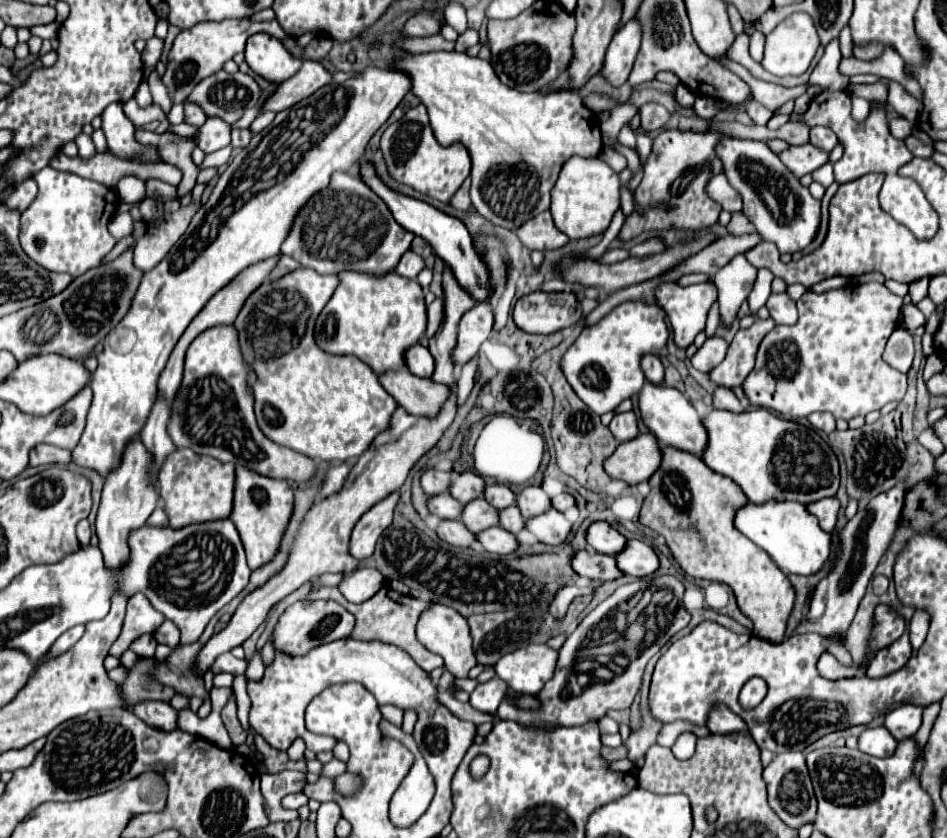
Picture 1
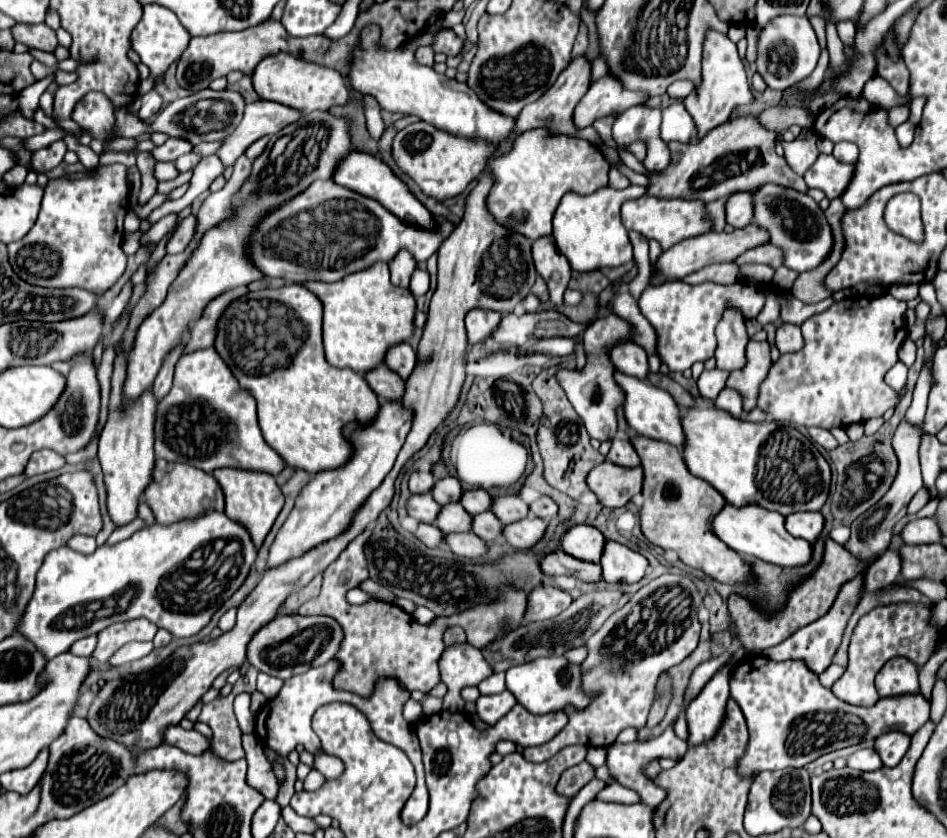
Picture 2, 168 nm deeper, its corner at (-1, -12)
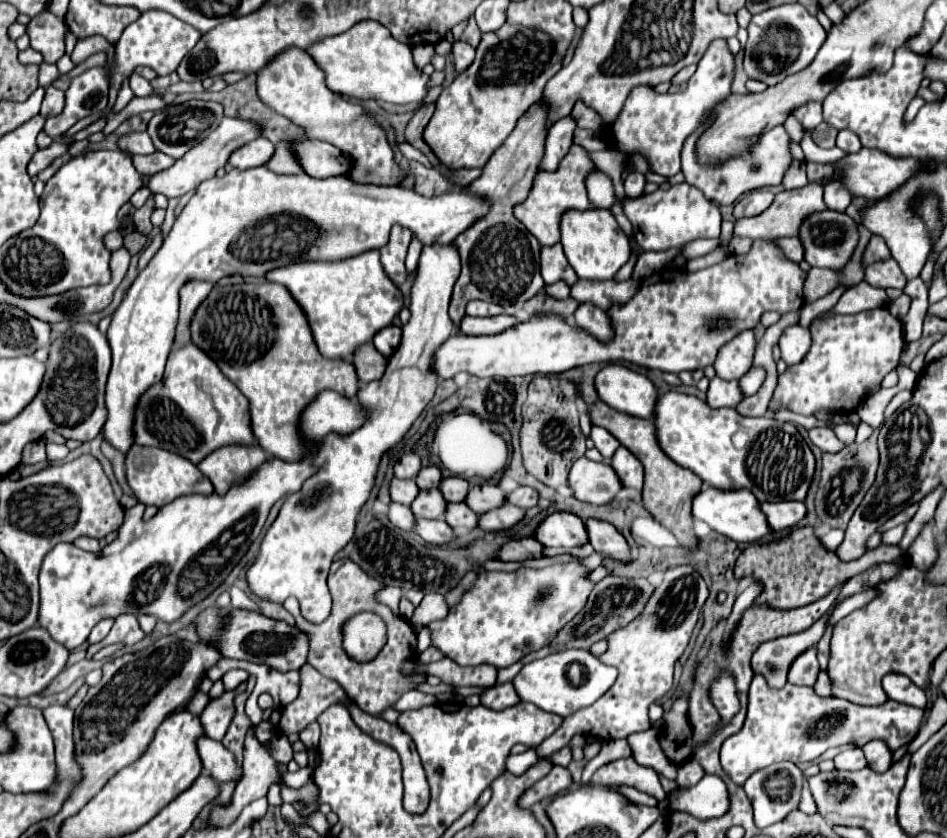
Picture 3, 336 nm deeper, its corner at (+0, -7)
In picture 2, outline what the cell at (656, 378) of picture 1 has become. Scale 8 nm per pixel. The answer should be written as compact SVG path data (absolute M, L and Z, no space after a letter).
M620 343L612 353L612 359L616 363L616 369L630 375L630 377L636 377L636 379L648 379L648 373L650 373L650 367L648 367L648 357L646 357L646 351L636 345L636 343Z

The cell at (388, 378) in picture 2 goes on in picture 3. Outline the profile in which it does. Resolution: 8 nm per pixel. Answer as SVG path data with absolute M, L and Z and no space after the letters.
M367 342L353 352L353 366L357 370L359 382L365 384L375 378L381 378L381 374L385 372L385 356L377 352L371 342Z

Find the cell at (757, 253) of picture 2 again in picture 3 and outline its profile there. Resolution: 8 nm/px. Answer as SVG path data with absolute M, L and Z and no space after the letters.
M779 238L779 240L775 240L775 244L783 250L783 254L789 260L793 260L793 262L801 262L803 260L805 250L803 250L803 244L801 244L799 238Z

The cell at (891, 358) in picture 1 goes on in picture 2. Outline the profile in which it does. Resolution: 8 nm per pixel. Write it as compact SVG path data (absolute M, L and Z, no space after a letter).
M898 361L898 363L886 373L886 383L888 383L892 389L900 391L900 389L906 385L906 375L908 375L908 367L906 367L902 361Z

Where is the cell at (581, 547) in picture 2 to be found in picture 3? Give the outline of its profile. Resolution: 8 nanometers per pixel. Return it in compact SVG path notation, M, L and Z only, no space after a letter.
M553 512L533 532L543 546L581 546L587 542L585 522L569 512Z

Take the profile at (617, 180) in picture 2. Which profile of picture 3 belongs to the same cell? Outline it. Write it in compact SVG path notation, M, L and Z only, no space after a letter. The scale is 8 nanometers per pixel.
M629 172L627 180L625 180L625 194L637 198L639 194L643 194L645 184L647 184L647 178L643 172Z

